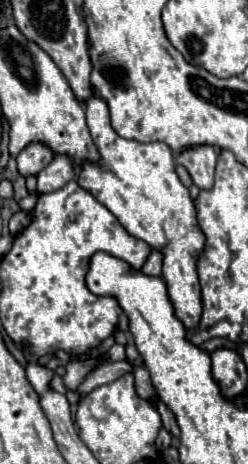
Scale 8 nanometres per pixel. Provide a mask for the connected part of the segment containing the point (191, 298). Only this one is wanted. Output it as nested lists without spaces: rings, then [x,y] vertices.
[[[96,94],[86,100],[86,122],[100,158],[98,162],[84,162],[80,166],[78,184],[102,202],[132,236],[148,242],[152,248],[162,248],[162,278],[168,284],[176,316],[186,328],[196,326],[202,314],[202,298],[194,256],[202,248],[202,232],[194,228],[194,204],[190,204],[190,192],[176,174],[170,146],[164,142],[140,144],[118,136],[110,126],[108,104]]]

